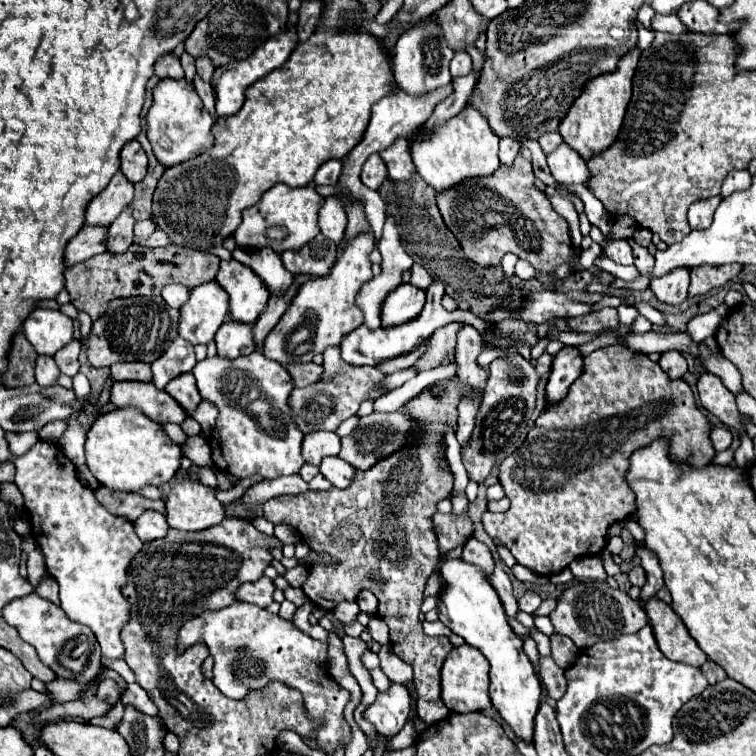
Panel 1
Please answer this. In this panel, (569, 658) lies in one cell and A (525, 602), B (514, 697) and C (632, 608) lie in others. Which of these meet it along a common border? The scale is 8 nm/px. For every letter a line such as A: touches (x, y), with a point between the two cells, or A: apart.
A: apart
B: apart
C: touches (569, 639)

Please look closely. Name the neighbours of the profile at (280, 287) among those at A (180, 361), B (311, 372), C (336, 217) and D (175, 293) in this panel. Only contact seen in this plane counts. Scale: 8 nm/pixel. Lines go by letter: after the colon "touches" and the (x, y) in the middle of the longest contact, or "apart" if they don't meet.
A: apart
B: apart
C: apart
D: apart

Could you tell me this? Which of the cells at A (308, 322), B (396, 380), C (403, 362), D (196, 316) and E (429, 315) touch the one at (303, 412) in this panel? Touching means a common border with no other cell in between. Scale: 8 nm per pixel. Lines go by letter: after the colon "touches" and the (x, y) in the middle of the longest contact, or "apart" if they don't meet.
A: touches (329, 346)
B: touches (381, 384)
C: touches (379, 370)
D: apart
E: touches (350, 363)

